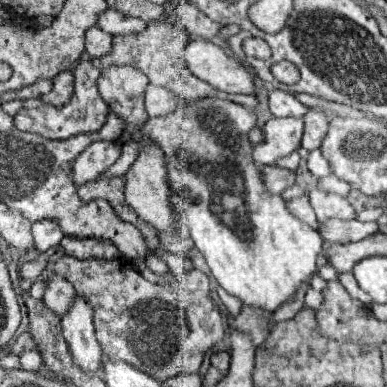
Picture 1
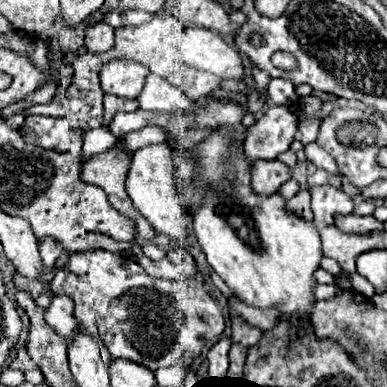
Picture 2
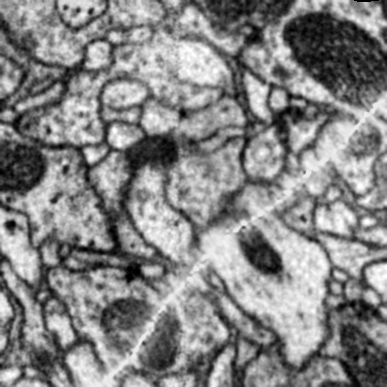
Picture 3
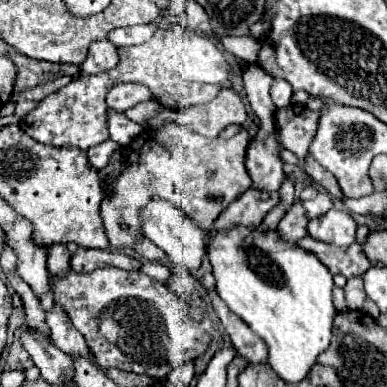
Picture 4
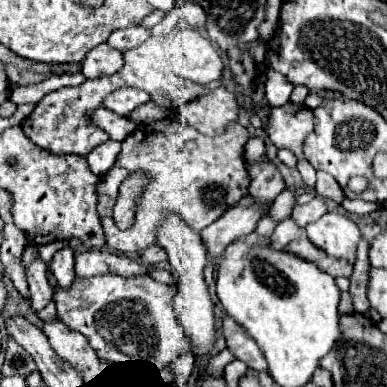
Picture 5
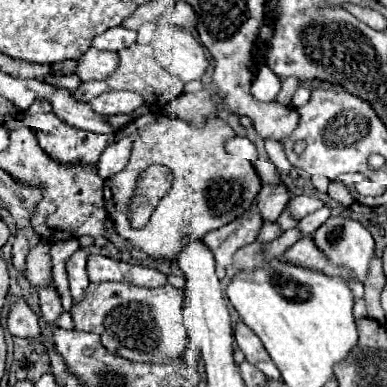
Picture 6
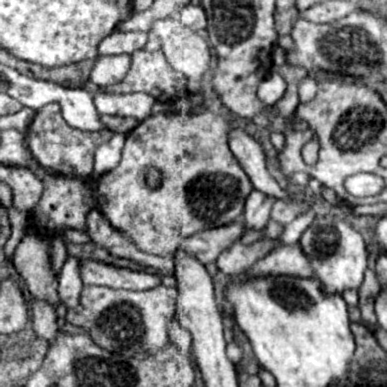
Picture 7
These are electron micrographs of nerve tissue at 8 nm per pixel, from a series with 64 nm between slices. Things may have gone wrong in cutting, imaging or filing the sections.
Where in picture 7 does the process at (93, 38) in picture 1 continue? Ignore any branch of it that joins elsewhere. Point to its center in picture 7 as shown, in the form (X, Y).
(110, 70)

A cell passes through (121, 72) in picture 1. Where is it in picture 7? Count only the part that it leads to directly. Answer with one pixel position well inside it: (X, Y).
(137, 106)

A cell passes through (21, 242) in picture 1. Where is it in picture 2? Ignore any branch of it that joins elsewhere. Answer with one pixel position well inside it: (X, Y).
(19, 245)

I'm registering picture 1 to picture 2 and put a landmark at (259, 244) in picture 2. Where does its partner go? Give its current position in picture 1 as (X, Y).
(260, 255)

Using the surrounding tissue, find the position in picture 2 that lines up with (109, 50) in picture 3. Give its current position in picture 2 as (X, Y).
(111, 36)

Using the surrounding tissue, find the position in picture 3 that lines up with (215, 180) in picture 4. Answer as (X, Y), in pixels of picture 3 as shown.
(212, 183)

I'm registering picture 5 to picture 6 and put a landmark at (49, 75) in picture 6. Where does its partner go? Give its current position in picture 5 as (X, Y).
(59, 76)

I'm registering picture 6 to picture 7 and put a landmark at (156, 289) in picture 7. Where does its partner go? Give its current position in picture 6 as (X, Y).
(166, 290)

